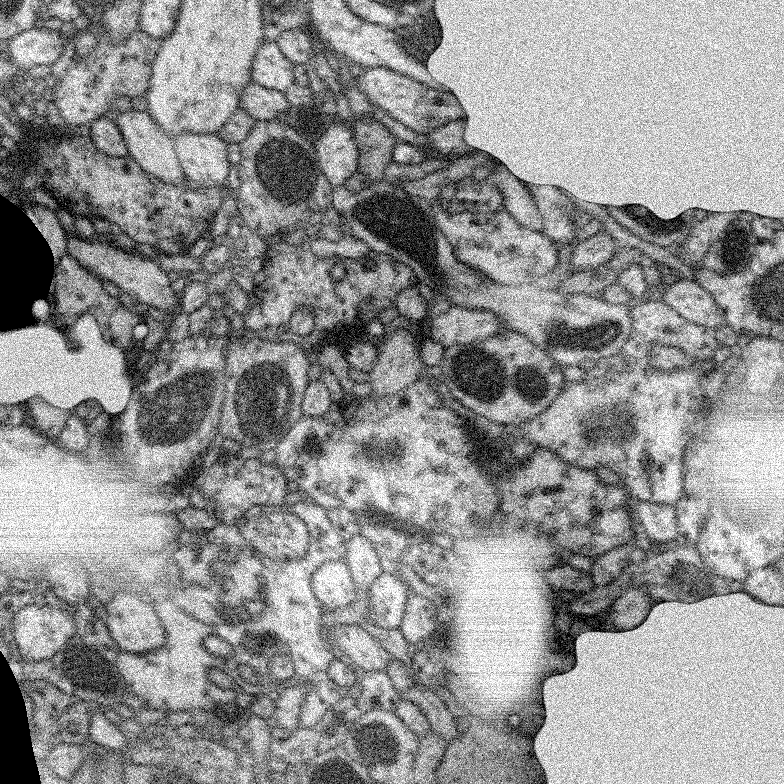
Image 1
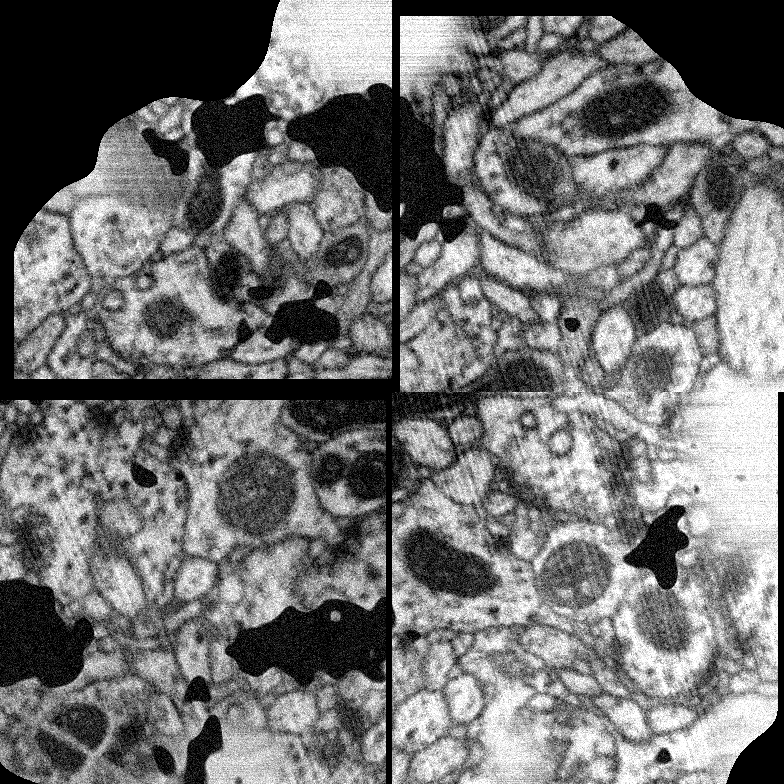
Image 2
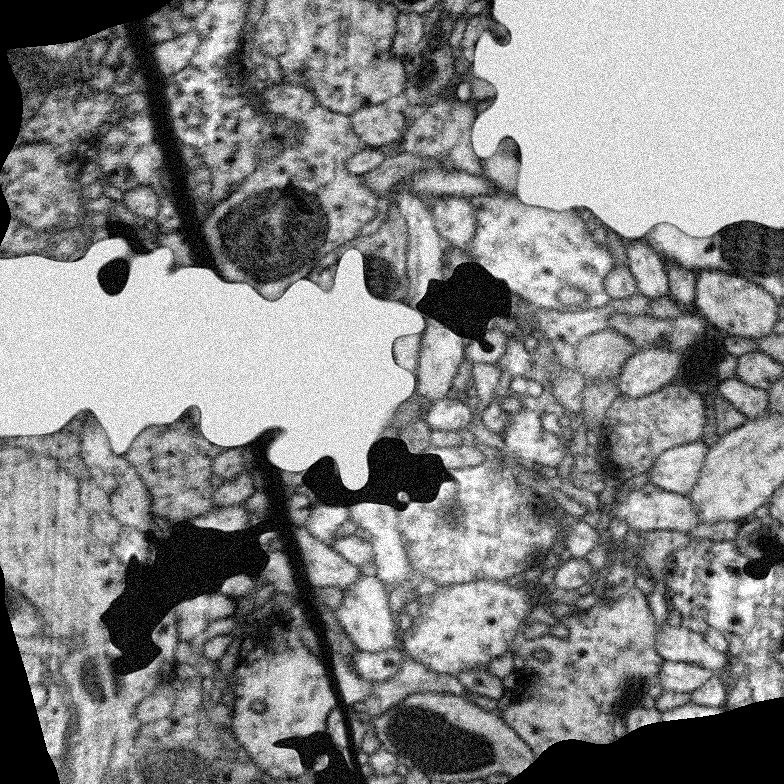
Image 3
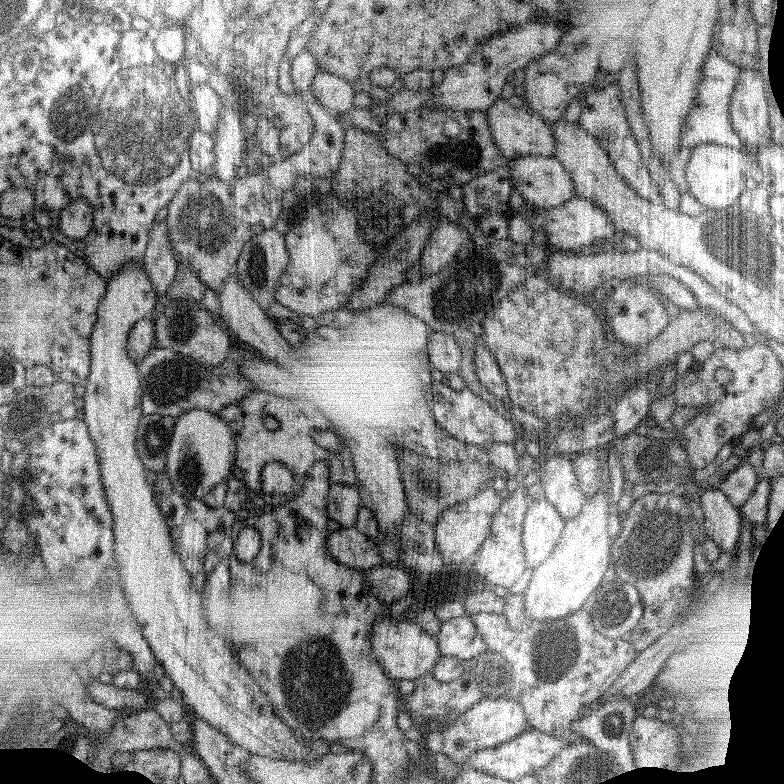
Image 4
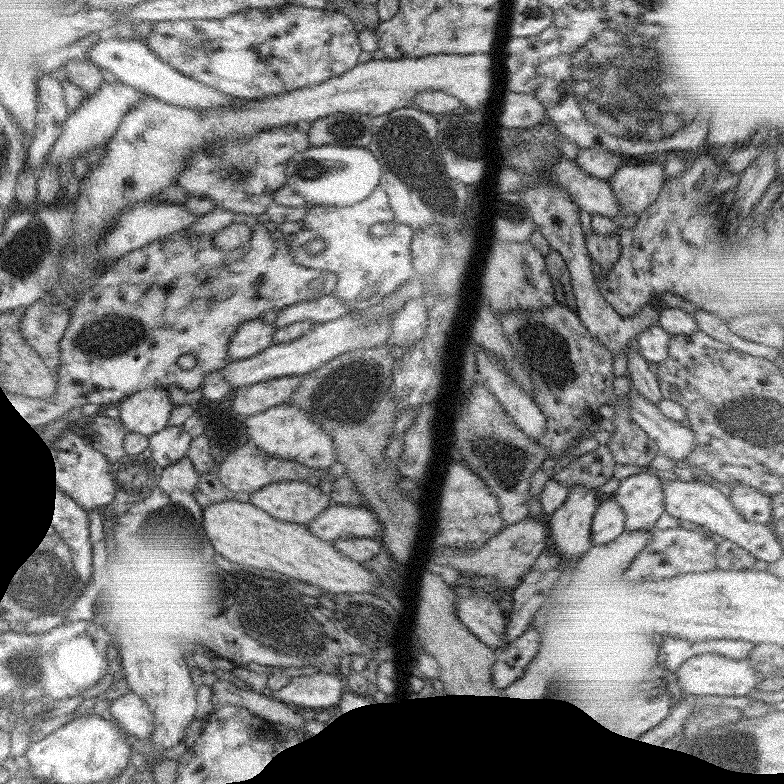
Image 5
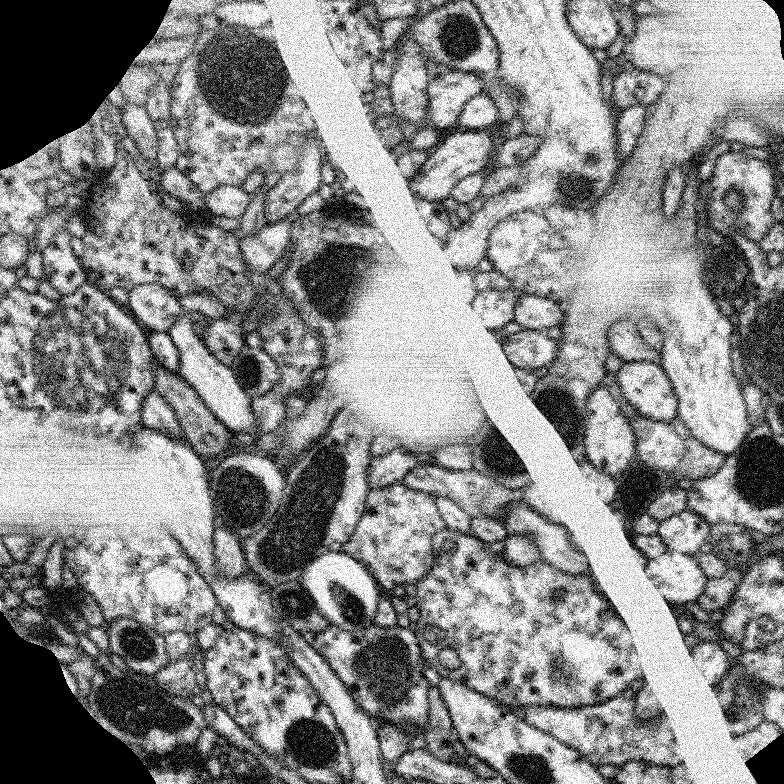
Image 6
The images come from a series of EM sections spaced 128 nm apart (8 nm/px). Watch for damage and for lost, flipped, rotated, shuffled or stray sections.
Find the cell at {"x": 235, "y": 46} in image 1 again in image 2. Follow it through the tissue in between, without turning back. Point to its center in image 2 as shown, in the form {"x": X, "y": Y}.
{"x": 761, "y": 306}

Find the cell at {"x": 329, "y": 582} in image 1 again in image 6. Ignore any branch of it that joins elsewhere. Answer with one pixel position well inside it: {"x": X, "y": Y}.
{"x": 481, "y": 112}

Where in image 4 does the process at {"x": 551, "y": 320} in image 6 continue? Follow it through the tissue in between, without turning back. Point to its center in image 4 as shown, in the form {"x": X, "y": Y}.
{"x": 489, "y": 374}

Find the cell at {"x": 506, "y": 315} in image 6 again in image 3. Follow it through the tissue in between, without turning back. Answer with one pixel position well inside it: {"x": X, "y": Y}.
{"x": 446, "y": 415}

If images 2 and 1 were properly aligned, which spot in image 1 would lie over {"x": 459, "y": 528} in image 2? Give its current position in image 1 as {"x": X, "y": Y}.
{"x": 384, "y": 403}

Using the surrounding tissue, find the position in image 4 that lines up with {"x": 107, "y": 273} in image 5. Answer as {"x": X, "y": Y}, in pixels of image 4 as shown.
{"x": 243, "y": 667}

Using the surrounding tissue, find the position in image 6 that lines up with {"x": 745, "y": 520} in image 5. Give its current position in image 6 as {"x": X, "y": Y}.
{"x": 401, "y": 6}

